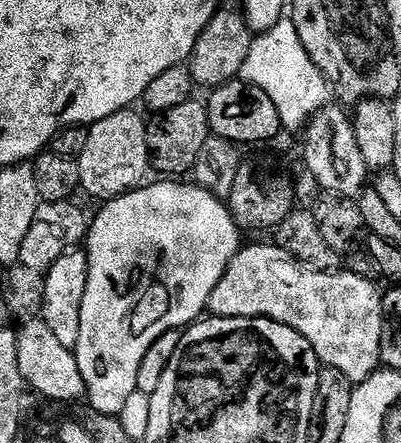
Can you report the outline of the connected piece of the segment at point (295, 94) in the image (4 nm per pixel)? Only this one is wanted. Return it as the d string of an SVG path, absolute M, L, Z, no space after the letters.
M287 16L280 18L279 23L272 30L262 31L252 41L249 56L245 56L241 78L244 82L257 84L257 88L261 88L261 92L267 93L269 100L277 104L277 116L281 116L281 124L287 132L302 131L318 110L322 110L333 98L333 91L331 85L327 83L326 76L319 71L317 64L313 64L309 52L305 52L305 44L301 44L301 36L297 36L297 28Z

